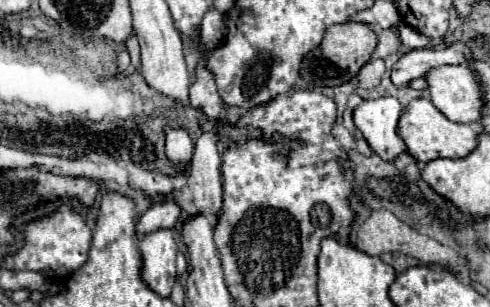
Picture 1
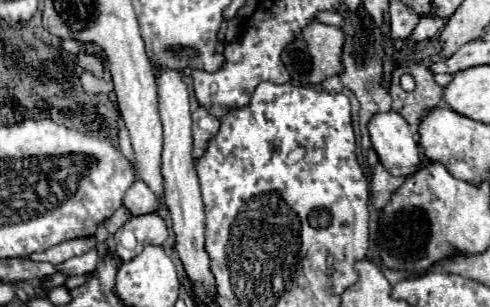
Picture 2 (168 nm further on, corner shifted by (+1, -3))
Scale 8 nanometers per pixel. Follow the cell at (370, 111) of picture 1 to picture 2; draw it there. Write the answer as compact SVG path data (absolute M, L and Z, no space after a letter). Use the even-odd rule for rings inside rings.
M385 112L371 116L367 124L373 150L379 162L393 176L409 176L419 170L419 146L407 120L399 112Z

